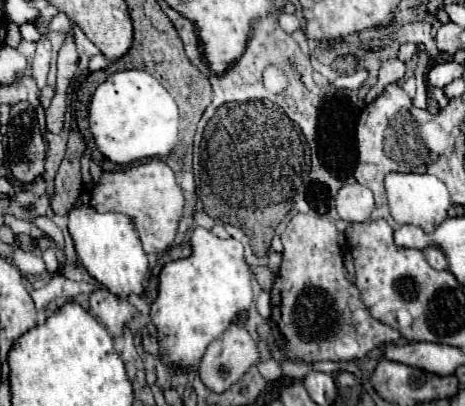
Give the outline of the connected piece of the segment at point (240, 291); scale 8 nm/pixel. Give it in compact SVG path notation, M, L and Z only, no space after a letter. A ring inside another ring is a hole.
M196 227L190 239L192 239L192 255L180 261L170 261L160 271L158 297L150 305L150 319L156 327L158 339L154 339L152 335L142 335L144 351L154 357L160 357L164 365L174 367L174 373L196 371L206 347L212 341L220 339L220 335L230 327L230 323L238 317L238 313L248 309L252 303L250 269L244 259L242 243L236 239L220 239L204 227Z

